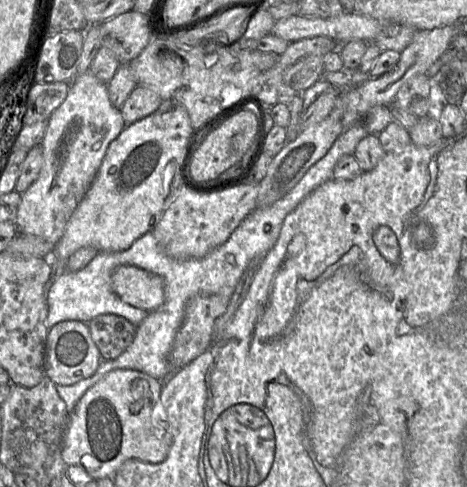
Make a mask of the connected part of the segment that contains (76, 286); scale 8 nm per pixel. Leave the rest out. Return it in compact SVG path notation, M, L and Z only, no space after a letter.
M98 252L84 268L75 272L65 270L58 275L47 297L48 315L45 320L47 329L51 329L57 323L66 320L88 323L93 318L103 314L122 316L137 327L149 312L125 303L113 291L111 275L114 269L120 265L144 268L137 265L137 263L132 263L131 260L128 260L128 257L113 257L113 255L107 256L102 255L102 252Z

